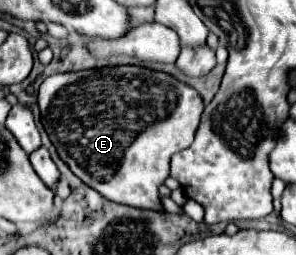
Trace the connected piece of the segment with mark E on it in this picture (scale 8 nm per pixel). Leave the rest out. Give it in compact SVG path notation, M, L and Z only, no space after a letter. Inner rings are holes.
M107 65L101 69L55 73L41 83L37 97L41 121L51 143L55 145L59 157L83 183L91 185L115 203L143 209L163 209L159 201L159 185L163 185L169 177L171 155L193 143L205 107L197 89L163 71L137 65Z

